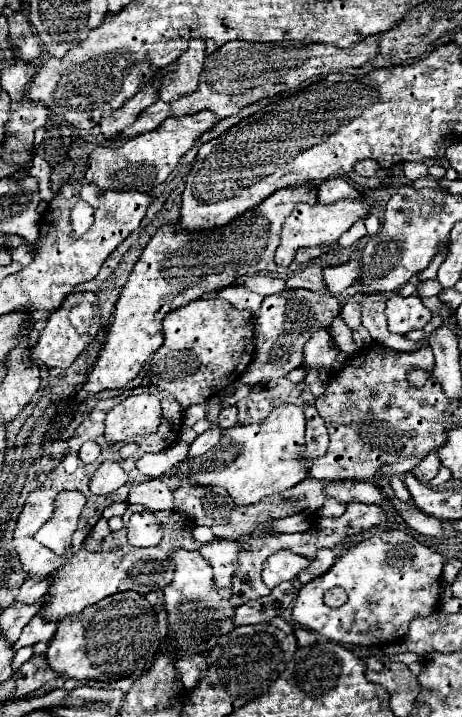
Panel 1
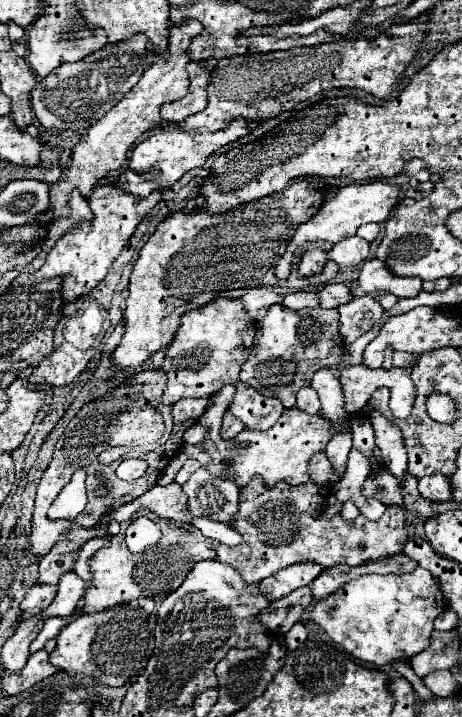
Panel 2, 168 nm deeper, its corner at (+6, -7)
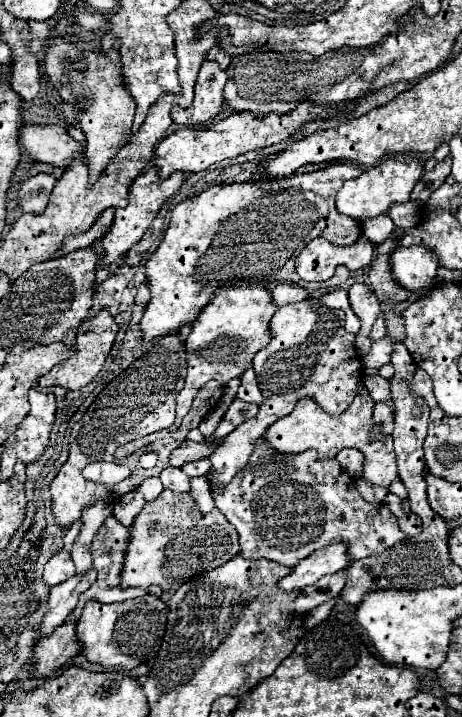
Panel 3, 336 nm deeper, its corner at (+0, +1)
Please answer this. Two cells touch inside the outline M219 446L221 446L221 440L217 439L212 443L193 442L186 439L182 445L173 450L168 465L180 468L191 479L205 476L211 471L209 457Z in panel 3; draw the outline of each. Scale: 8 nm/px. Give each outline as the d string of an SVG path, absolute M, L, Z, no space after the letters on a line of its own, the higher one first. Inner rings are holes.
M186 439L182 445L174 449L170 456L168 465L175 468L180 468L189 462L209 459L210 455L215 452L215 450L221 446L221 440L213 440L210 442L193 442Z
M209 459L197 460L189 462L189 464L185 464L181 470L186 473L191 479L199 478L201 476L209 474L211 471L211 463Z

